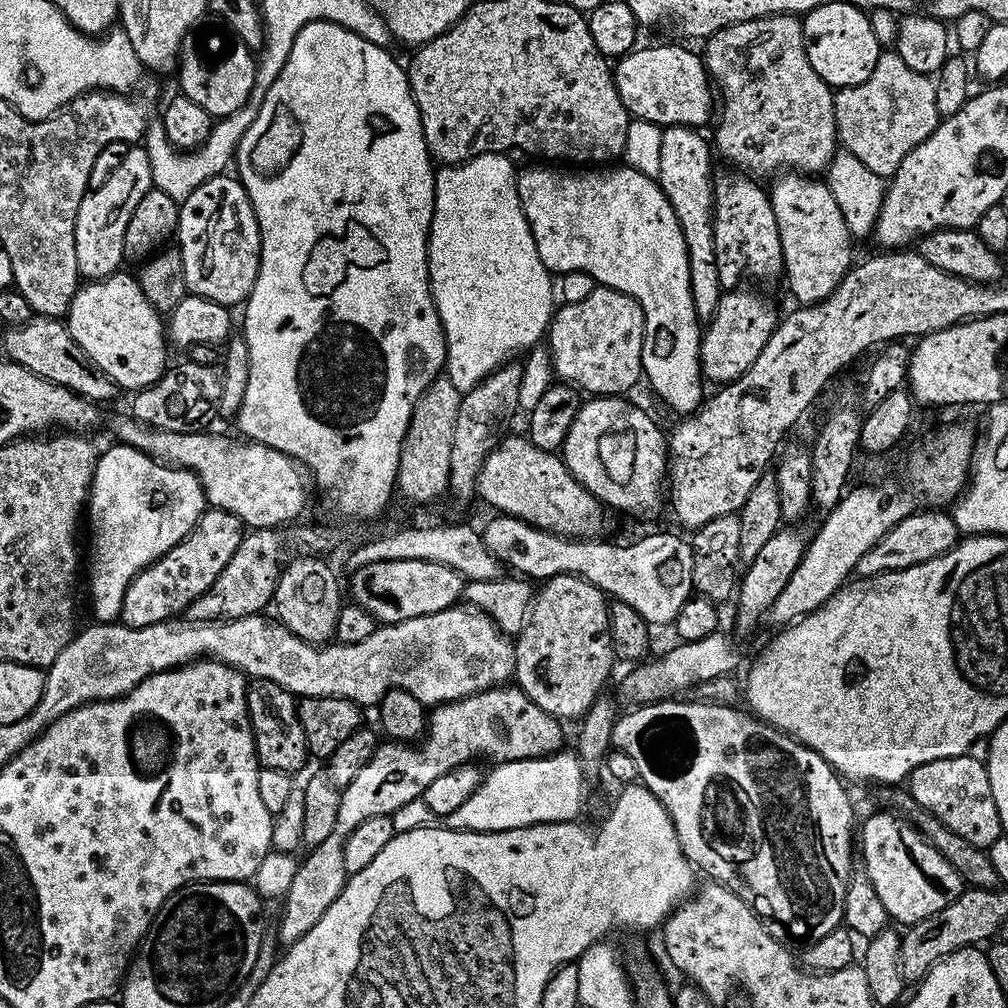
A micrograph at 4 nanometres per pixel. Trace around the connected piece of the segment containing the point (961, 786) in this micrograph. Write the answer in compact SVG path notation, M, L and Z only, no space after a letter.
M972 755L938 758L918 766L907 778L906 791L918 806L934 814L942 826L954 830L954 834L966 838L966 842L986 850L1002 835L1000 815L994 802L994 790L990 790L987 763Z

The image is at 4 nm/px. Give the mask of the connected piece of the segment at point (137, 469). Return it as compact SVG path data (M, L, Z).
M119 442L113 448L108 448L105 452L99 453L96 466L92 470L92 483L88 489L88 499L86 501L86 520L92 523L92 565L88 568L88 588L92 591L92 612L97 621L112 622L117 619L122 610L122 598L126 586L130 586L130 582L139 574L143 568L147 568L149 564L156 563L167 554L174 546L178 546L196 527L196 523L200 521L200 517L206 511L206 501L204 499L204 488L200 484L200 479L188 471L187 468L177 468L169 466L163 462L157 462L151 456L147 456L145 452L139 452L137 448L132 447L127 442Z

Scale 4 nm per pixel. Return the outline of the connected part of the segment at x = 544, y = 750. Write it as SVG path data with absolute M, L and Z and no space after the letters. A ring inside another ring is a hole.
M497 686L460 700L435 705L427 717L424 734L418 744L420 749L416 749L417 745L412 742L381 743L370 762L358 770L354 782L341 791L334 834L311 849L305 860L299 861L294 880L282 897L284 913L280 916L279 943L287 946L301 940L340 897L346 883L344 842L362 822L379 816L392 816L400 807L415 805L434 778L461 768L463 764L480 762L483 756L492 760L488 762L551 756L565 747L563 727L565 725L557 717L548 716L546 710L538 707L519 687Z

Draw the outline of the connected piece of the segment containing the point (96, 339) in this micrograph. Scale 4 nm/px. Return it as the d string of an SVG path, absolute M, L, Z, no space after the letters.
M121 270L77 288L66 323L74 342L86 350L117 389L139 390L149 388L164 376L169 367L169 341L165 321L164 324L160 321L161 313L146 298L139 279L135 275L127 276L126 272Z

